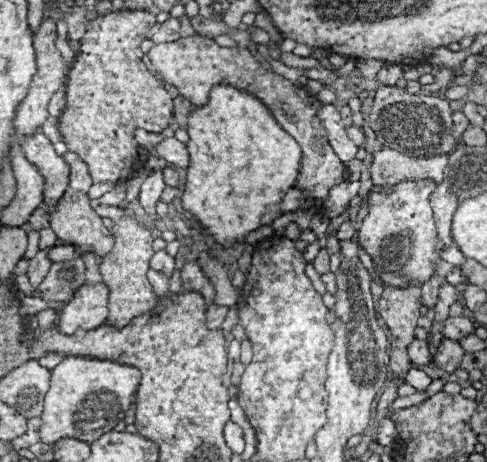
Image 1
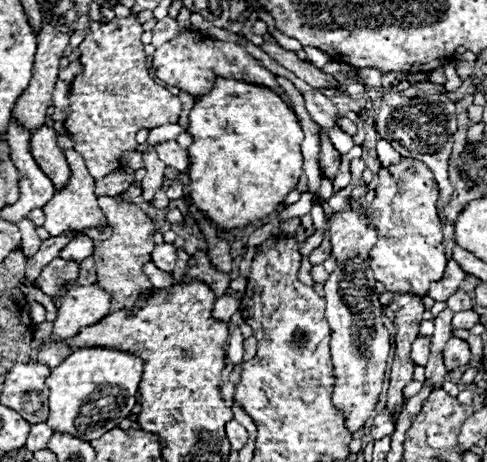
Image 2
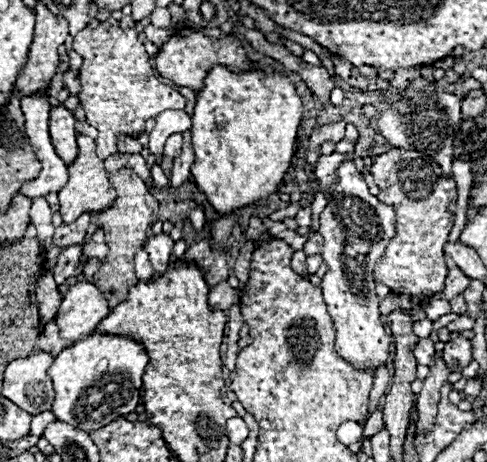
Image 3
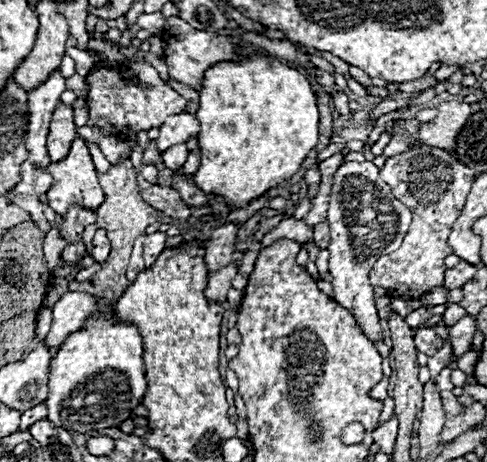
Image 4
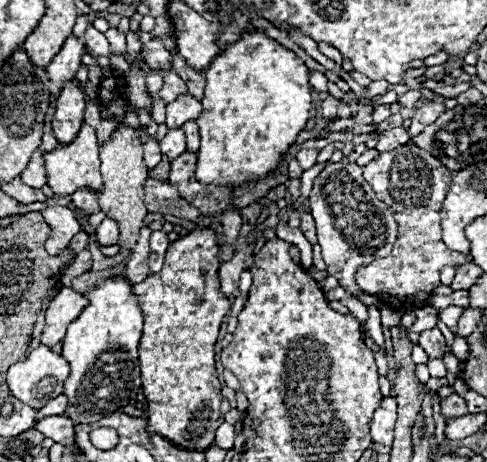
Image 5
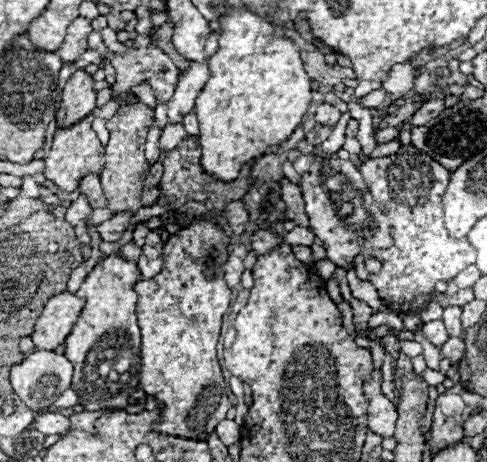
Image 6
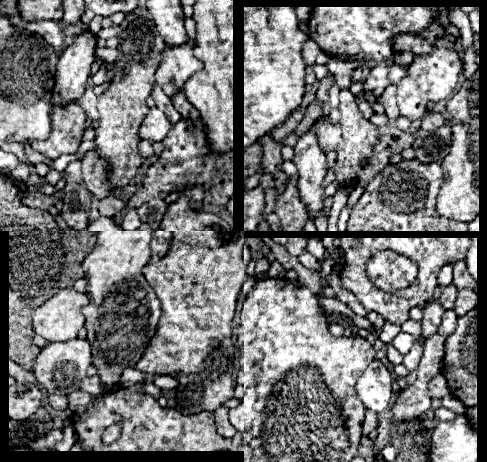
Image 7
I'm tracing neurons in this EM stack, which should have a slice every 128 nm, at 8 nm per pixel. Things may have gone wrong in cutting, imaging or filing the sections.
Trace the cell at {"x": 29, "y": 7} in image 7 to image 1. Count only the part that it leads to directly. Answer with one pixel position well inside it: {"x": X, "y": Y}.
{"x": 51, "y": 73}

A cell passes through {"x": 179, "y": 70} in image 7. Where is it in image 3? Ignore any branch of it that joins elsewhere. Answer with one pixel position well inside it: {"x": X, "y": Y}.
{"x": 173, "y": 121}

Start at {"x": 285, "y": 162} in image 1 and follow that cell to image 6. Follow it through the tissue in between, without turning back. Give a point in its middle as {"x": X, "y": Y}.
{"x": 258, "y": 93}

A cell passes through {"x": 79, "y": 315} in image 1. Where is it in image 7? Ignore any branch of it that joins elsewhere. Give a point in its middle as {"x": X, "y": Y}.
{"x": 58, "y": 321}

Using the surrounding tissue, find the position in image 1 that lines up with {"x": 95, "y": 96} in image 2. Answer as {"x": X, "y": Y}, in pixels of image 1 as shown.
{"x": 96, "y": 89}

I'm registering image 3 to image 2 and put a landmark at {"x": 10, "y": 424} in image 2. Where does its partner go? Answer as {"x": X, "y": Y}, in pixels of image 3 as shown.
{"x": 7, "y": 417}

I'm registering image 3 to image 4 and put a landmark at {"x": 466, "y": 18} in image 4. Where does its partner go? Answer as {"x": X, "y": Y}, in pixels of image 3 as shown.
{"x": 455, "y": 8}

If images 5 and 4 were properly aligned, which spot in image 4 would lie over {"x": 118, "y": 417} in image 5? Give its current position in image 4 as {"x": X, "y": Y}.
{"x": 113, "y": 425}

